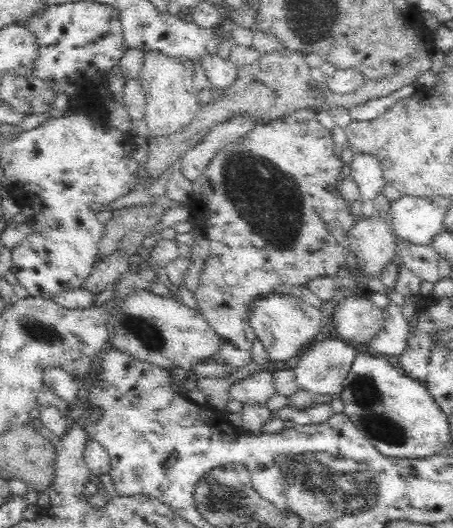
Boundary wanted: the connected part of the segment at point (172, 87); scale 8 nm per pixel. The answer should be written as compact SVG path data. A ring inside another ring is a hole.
M144 51L144 62L140 70L139 82L146 91L146 106L143 119L153 137L172 136L186 128L198 111L200 105L192 73L176 57L166 56L160 51Z

